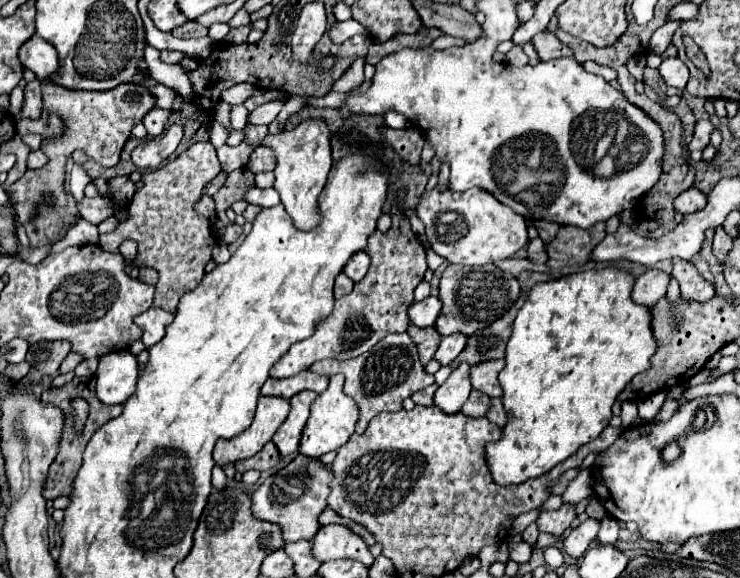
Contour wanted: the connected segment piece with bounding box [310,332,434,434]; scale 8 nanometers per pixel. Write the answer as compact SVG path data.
M390 334L382 342L378 342L370 352L354 358L354 360L320 360L310 366L310 372L332 376L332 374L344 374L344 394L350 396L358 406L358 422L356 422L356 434L362 434L368 426L368 422L380 414L380 412L398 412L402 410L402 400L412 396L416 390L424 390L426 386L434 384L434 376L424 372L424 366L418 360L418 348L414 348L414 342L410 336L404 334Z

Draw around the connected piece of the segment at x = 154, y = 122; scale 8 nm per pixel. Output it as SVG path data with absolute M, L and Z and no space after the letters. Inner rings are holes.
M154 106L148 114L144 114L142 124L146 126L146 130L148 130L150 136L158 136L158 134L164 132L166 122L168 122L168 116L170 116L168 110L162 110L162 108L156 108L156 106Z

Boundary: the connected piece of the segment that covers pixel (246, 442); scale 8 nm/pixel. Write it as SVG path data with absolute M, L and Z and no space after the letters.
M258 398L254 422L246 432L236 436L234 440L220 440L214 448L214 462L218 466L234 464L238 460L246 460L254 456L278 430L278 426L286 420L290 412L288 400L282 398Z

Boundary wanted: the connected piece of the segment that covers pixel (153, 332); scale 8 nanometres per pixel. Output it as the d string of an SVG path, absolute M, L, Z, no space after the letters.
M148 308L146 312L142 312L134 322L142 328L142 342L146 344L146 348L158 344L164 334L166 334L166 326L172 324L174 314L164 312L162 308Z

